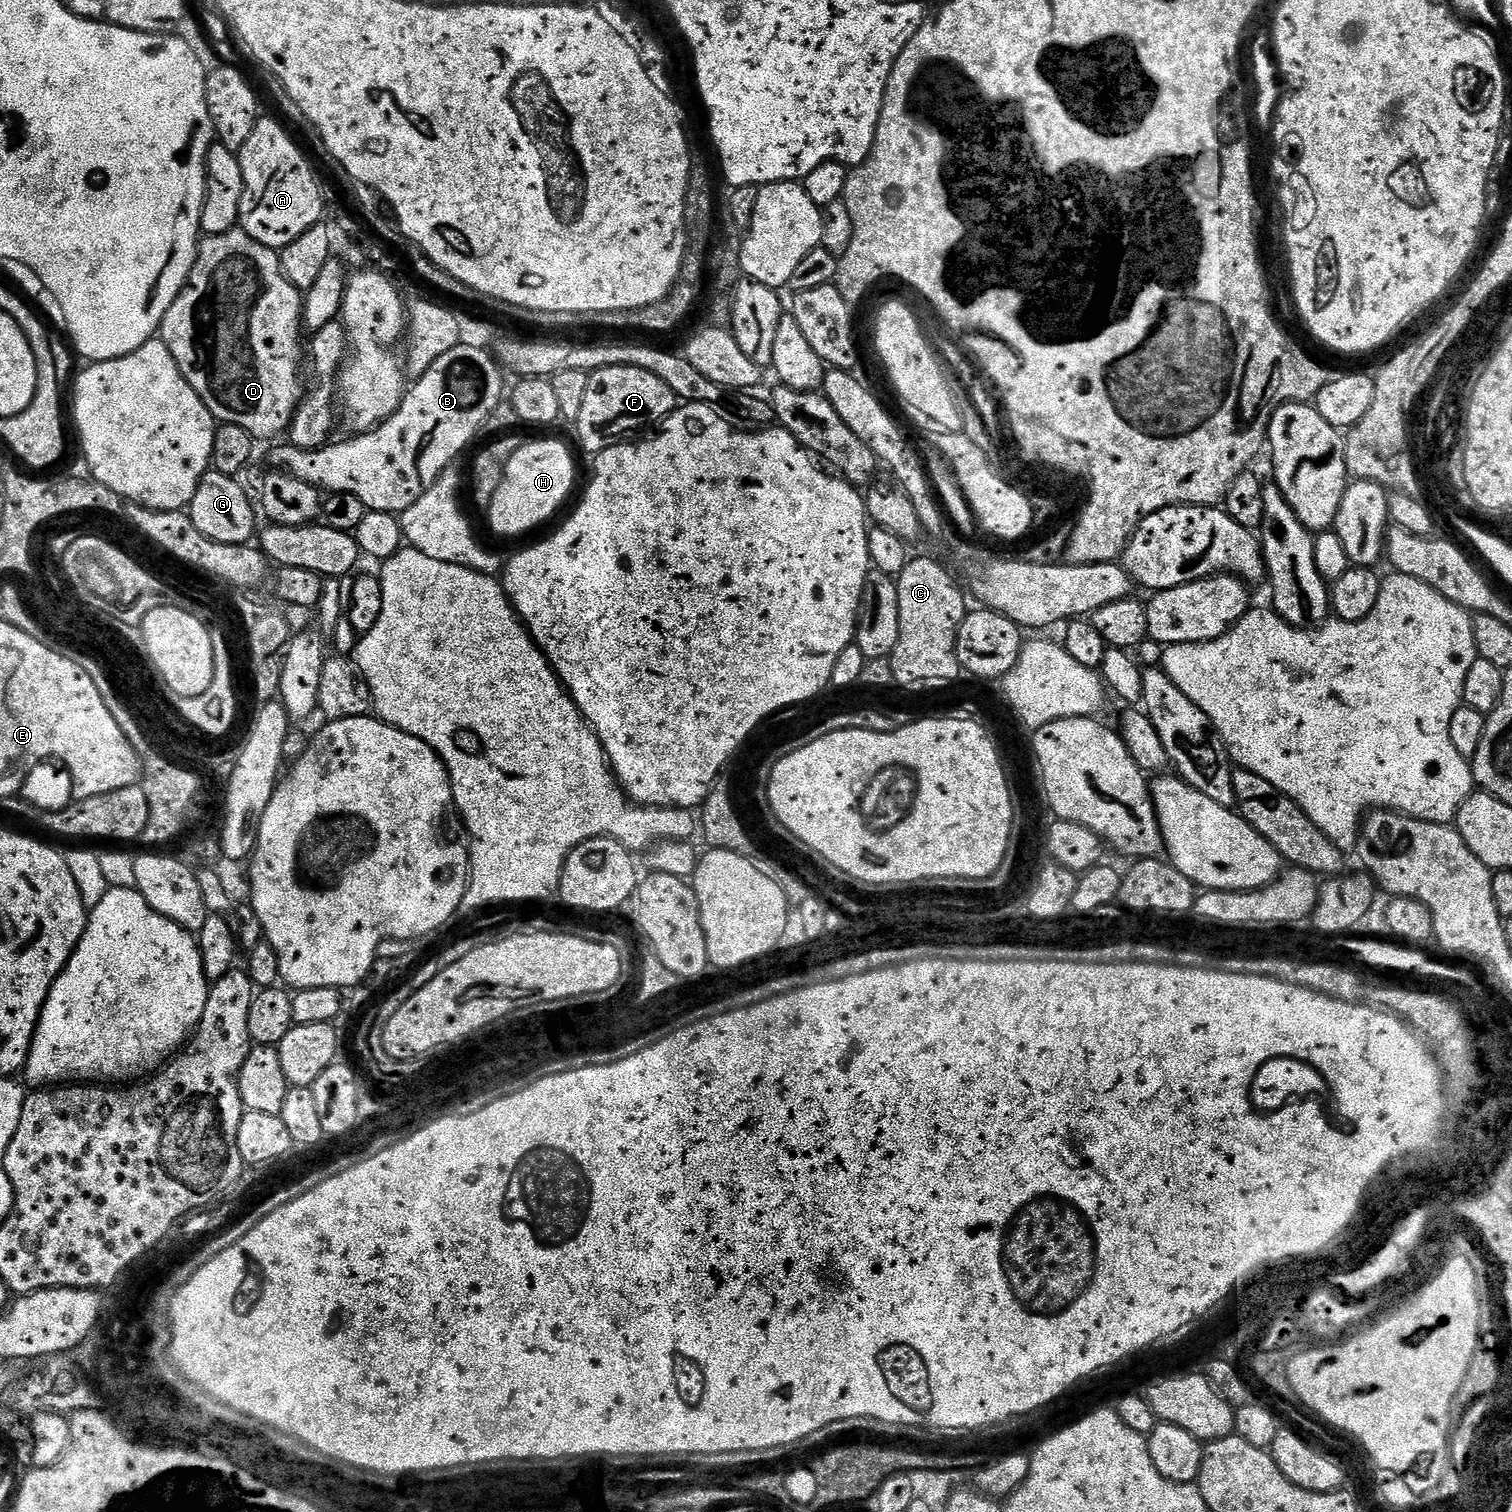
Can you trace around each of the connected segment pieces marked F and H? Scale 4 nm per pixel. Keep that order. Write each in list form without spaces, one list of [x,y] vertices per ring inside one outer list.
[[[606,366],[588,373],[586,399],[582,410],[574,421],[576,436],[589,454],[605,452],[607,448],[621,438],[632,438],[635,432],[643,428],[659,425],[672,412],[676,411],[678,401],[674,390],[662,382],[650,370],[634,366]]]
[[[560,440],[521,443],[518,454],[510,458],[506,474],[486,510],[488,524],[500,536],[520,536],[544,524],[564,504],[576,484],[576,464],[572,452]]]

